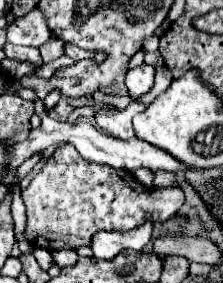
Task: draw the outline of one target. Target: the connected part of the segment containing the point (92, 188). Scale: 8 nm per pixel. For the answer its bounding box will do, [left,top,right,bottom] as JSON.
[22,143,184,251]

